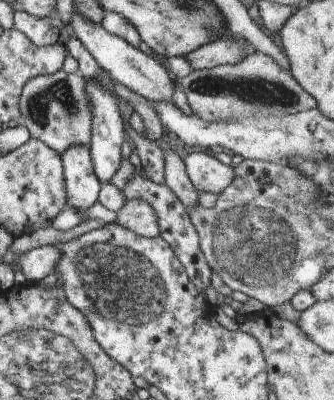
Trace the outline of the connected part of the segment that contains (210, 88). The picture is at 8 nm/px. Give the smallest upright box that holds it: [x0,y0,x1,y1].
[176,50,316,123]

